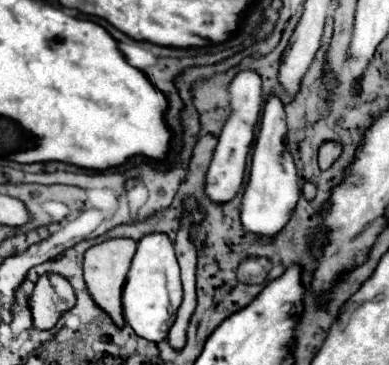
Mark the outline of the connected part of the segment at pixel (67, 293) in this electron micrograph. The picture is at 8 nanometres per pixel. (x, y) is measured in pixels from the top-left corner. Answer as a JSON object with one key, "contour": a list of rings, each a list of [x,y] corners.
{"contour":[[[43,275],[31,295],[33,325],[41,331],[53,329],[59,317],[75,307],[75,291],[61,275]]]}

